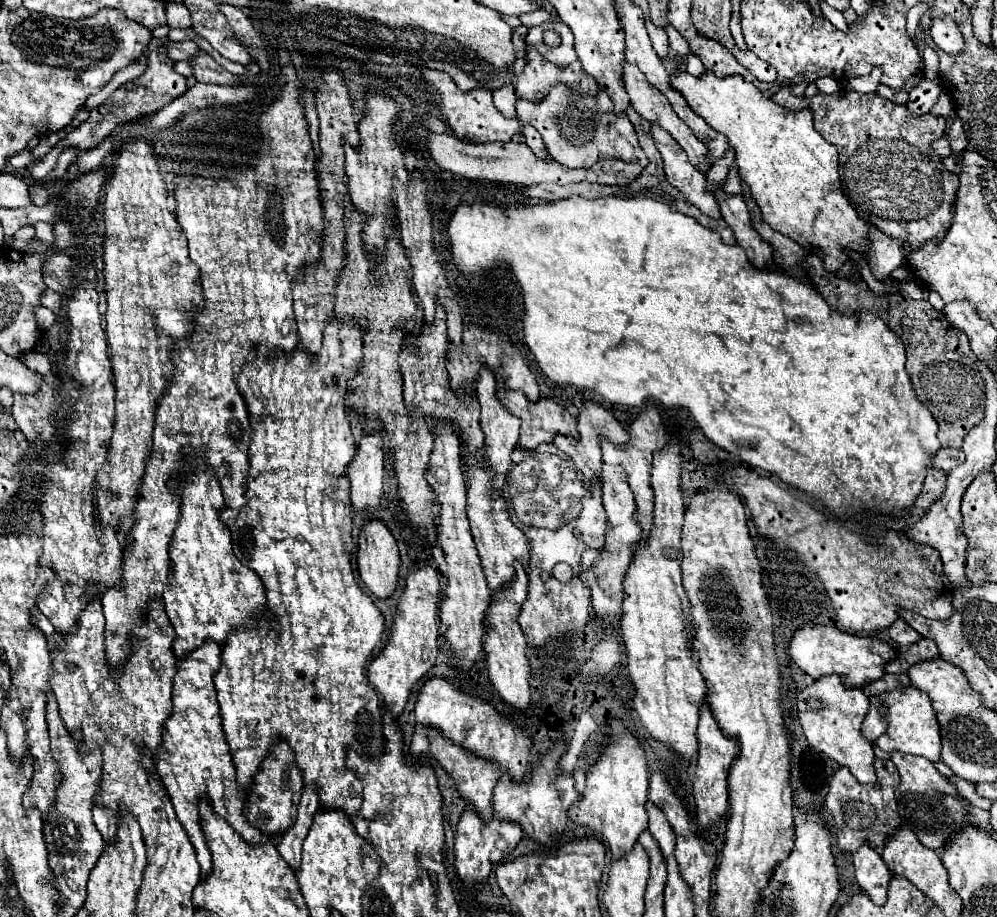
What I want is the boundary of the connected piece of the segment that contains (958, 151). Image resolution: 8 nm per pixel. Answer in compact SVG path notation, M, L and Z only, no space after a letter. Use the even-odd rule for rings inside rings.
M955 119L955 121L953 121L953 125L951 125L951 129L949 129L947 137L949 137L952 152L955 153L957 157L959 157L959 155L963 155L965 147L968 146L968 139L963 127L963 123L961 123L959 119Z

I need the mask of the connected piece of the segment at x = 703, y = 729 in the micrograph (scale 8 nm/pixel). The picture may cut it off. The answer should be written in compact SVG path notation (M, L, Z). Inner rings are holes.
M701 705L697 741L699 741L699 757L697 757L695 779L693 779L693 797L697 803L697 819L701 827L709 827L717 823L719 817L727 811L727 775L729 775L733 759L737 757L739 745L735 739L725 737L721 733L715 717L711 715L709 705Z

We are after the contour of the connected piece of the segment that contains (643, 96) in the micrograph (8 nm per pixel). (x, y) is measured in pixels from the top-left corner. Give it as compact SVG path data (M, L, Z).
M625 61L625 65L623 65L623 85L625 85L625 91L629 93L629 99L631 99L631 105L635 107L635 111L643 117L643 119L647 119L647 121L651 121L651 123L657 123L657 125L661 125L665 131L669 131L671 135L673 135L673 139L683 147L683 151L687 153L687 157L689 157L689 163L697 169L697 171L701 171L703 175L707 175L707 171L711 169L711 163L707 161L707 155L709 155L709 149L693 135L693 131L689 131L689 127L677 117L677 113L671 109L671 105L669 105L669 101L665 99L665 95L661 95L647 79L645 79L645 75L641 73L641 71L637 71L637 67L635 65L631 65L631 63L627 63Z

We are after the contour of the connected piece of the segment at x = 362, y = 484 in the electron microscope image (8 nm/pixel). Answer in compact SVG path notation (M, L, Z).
M379 435L361 437L355 459L349 463L347 469L347 477L351 483L351 503L355 513L379 505L385 473L383 459L383 439Z

